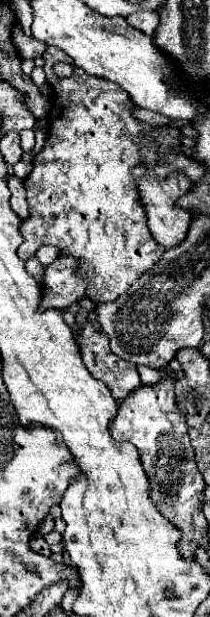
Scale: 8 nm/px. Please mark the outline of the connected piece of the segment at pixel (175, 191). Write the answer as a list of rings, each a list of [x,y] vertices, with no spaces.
[[[175,171],[165,179],[155,179],[155,177],[139,179],[139,199],[143,201],[143,207],[145,207],[147,225],[151,229],[151,235],[155,237],[155,241],[159,245],[163,245],[165,249],[179,245],[187,235],[187,229],[191,223],[191,213],[181,209],[181,207],[175,207],[175,201],[181,195],[185,195],[189,189],[191,189],[191,181],[181,171]]]

